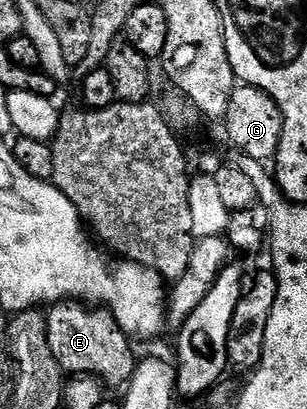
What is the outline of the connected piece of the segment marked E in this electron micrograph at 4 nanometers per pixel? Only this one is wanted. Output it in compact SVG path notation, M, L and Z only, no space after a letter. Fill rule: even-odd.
M76 299L62 301L48 310L45 322L47 343L51 343L51 355L55 355L62 374L95 377L110 390L128 386L139 357L133 354L134 342L129 334L123 332L108 309L90 307Z

